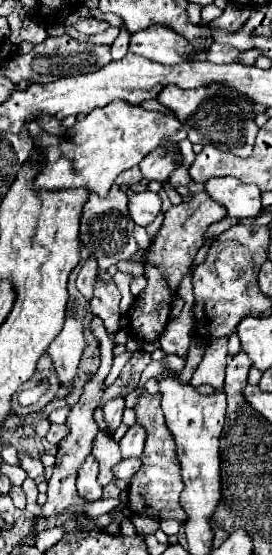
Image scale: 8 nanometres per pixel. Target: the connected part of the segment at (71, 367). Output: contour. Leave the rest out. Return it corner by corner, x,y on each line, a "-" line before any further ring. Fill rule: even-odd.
71,316
71,318
67,318
61,334
53,340
53,344
47,350
49,356
53,358
61,384
73,382
73,376
77,372
83,350
85,350
83,320

